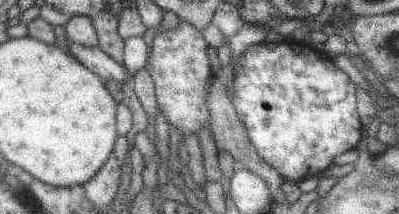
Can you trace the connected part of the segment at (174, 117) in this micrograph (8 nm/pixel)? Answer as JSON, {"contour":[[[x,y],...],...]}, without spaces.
{"contour":[[[180,20],[177,28],[170,31],[163,30],[152,39],[152,48],[145,65],[155,83],[155,96],[157,97],[159,109],[170,127],[176,127],[176,129],[180,130],[183,137],[181,142],[183,143],[184,137],[187,137],[189,133],[194,133],[198,136],[198,131],[203,127],[210,128],[211,125],[207,97],[213,72],[212,63],[210,63],[210,57],[208,56],[208,47],[209,45],[204,40],[203,33],[200,30],[194,28],[192,24]]]}

